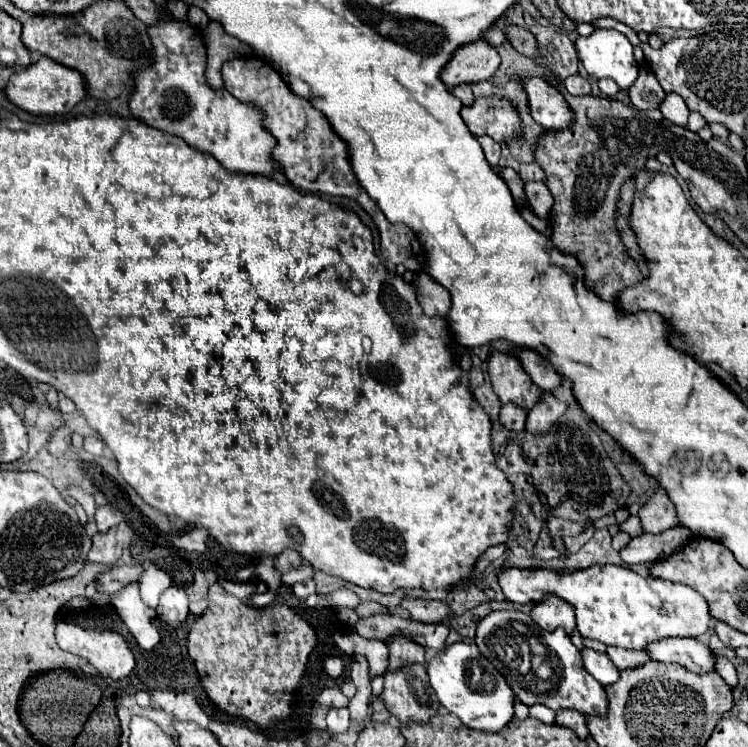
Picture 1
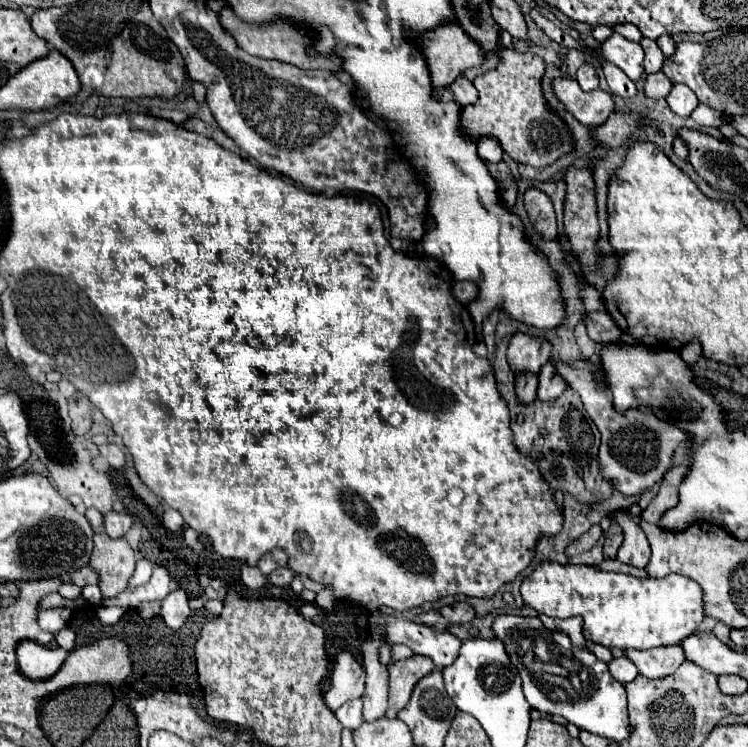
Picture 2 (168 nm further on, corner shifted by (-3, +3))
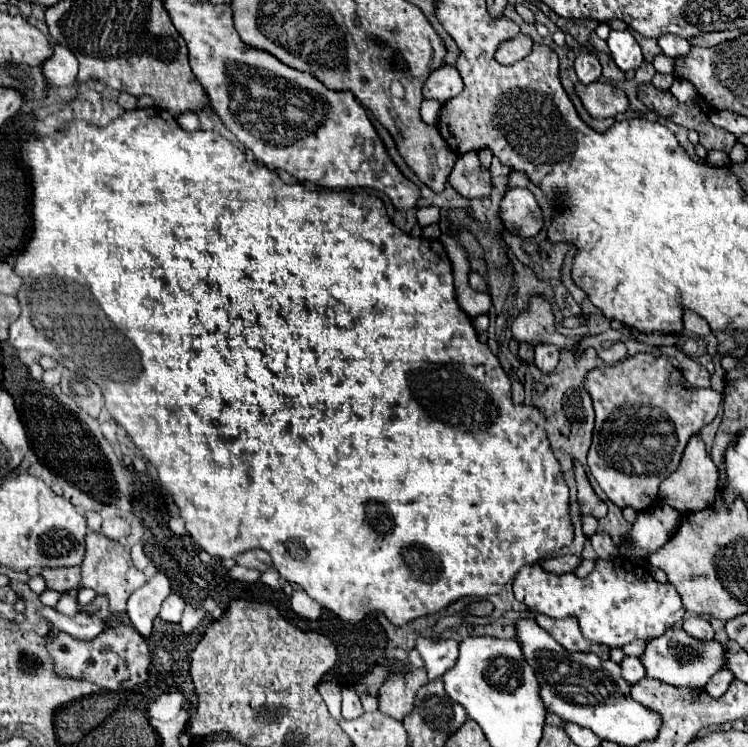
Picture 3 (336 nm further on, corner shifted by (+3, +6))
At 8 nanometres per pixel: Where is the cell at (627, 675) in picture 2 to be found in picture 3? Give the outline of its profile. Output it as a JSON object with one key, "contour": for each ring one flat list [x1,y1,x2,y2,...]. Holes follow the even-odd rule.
{"contour":[[624,657,622,663,622,677,628,681,628,683,634,683,634,681,640,681,644,679,644,669,642,669,642,663,638,661,638,657]]}

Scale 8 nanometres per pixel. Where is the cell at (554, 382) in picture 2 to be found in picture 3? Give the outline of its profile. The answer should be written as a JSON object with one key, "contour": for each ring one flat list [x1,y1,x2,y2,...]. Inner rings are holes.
{"contour":[[538,345,538,347,536,347,534,365,536,365,542,373,550,375,550,373,556,369,556,365,558,365,558,355,560,355,560,349,558,349,558,347,554,347,554,345]]}

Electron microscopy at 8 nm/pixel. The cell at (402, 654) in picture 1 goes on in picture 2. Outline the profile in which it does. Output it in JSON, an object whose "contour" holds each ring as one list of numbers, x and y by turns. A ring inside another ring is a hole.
{"contour":[[412,656,408,660,402,660,402,662,392,662,388,666,388,672,390,672,390,696,388,696,388,712,386,716,388,718,396,718,396,714,408,704,410,700,410,694,412,694,412,688,414,684,428,676,428,672,434,670,434,664,432,660,424,658,424,656]]}

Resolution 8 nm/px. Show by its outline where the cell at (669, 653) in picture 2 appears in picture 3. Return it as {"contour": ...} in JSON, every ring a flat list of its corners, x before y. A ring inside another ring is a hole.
{"contour":[[674,627,674,629,668,629,662,637,648,641,640,661,646,669,646,677,650,677,650,679,658,679,658,681,664,681,670,685,694,685,694,687,698,687,698,685,706,685,706,681,716,671,724,669,722,649,724,647,720,641,710,641,710,645,702,645,702,641,694,641,680,627]]}

